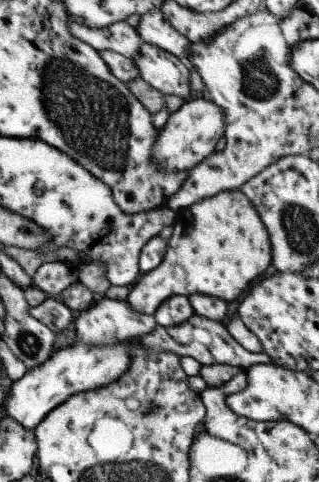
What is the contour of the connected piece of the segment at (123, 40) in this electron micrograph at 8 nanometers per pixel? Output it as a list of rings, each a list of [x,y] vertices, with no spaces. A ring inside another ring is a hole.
[[[69,19],[68,31],[97,51],[114,51],[129,59],[138,56],[140,52],[142,40],[135,28],[129,26],[125,21],[114,22],[102,28],[90,28],[76,24],[74,20]]]

